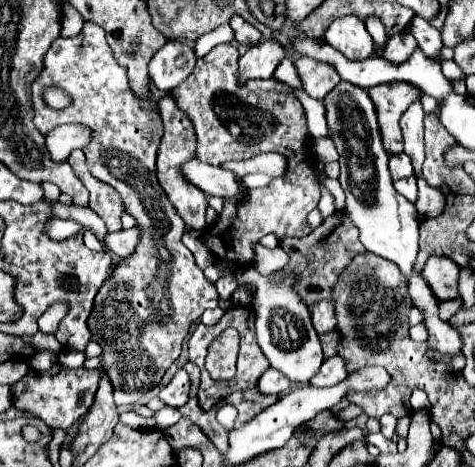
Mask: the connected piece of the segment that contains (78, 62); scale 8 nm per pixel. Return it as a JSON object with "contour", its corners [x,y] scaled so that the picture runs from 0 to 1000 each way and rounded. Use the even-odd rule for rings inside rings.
{"contour":[[[177,51],[173,69],[160,81],[122,81],[105,111],[93,120],[93,150],[67,180],[67,223],[72,223],[72,266],[76,274],[97,287],[109,274],[126,266],[177,266],[194,274],[194,300],[177,317],[181,347],[189,373],[198,381],[240,398],[265,437],[265,454],[274,454],[291,484],[299,488],[299,518],[291,522],[286,540],[257,557],[236,591],[219,604],[219,612],[206,621],[198,638],[198,664],[185,681],[185,702],[194,707],[194,728],[202,728],[215,741],[215,788],[236,814],[240,827],[240,861],[244,865],[286,865],[291,852],[328,831],[345,805],[345,797],[358,788],[358,779],[379,762],[383,728],[400,711],[400,698],[413,681],[425,677],[434,660],[459,655],[459,625],[446,604],[434,600],[425,574],[408,570],[408,544],[392,535],[383,522],[383,501],[392,497],[392,480],[358,441],[358,428],[349,424],[349,411],[333,394],[328,381],[328,321],[341,296],[341,257],[333,244],[333,227],[316,227],[307,218],[295,218],[278,193],[269,188],[269,163],[265,150],[240,128],[236,107],[223,90],[223,73],[202,51]],[[97,188],[126,188],[135,193],[152,223],[118,236],[101,227],[88,210]]]}

